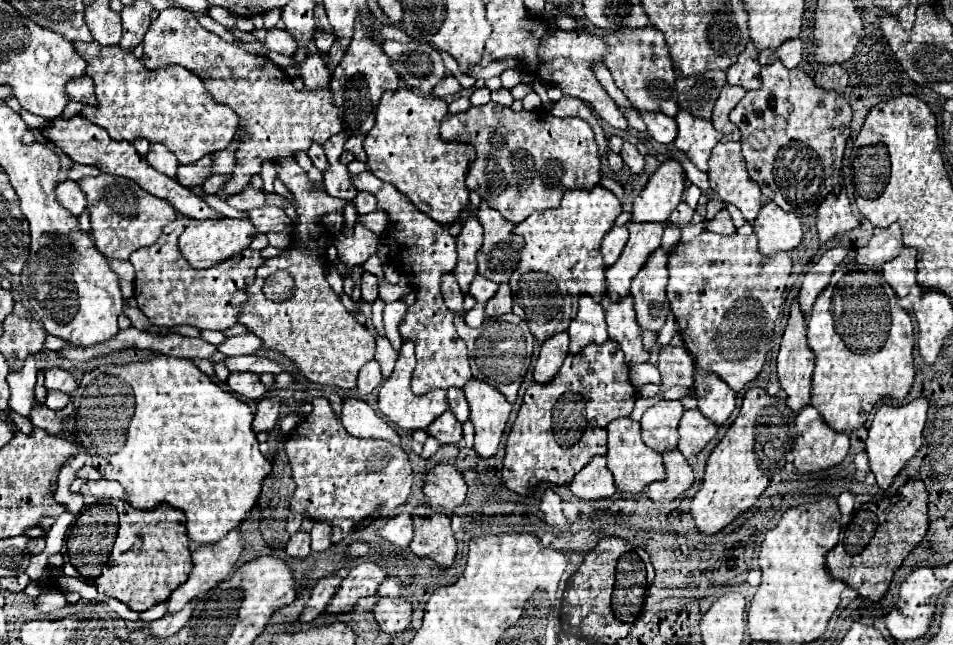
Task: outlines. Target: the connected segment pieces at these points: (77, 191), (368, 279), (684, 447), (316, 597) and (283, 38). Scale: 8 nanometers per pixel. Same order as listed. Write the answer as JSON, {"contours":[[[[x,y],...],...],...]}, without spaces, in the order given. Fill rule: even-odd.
{"contours":[[[[74,180],[60,182],[56,188],[56,196],[64,204],[64,208],[74,212],[74,216],[80,216],[82,210],[86,208],[86,194],[82,192],[80,184]]],[[[370,272],[362,274],[362,298],[368,302],[374,302],[378,298],[378,278]]],[[[688,408],[682,414],[680,420],[680,440],[678,440],[678,450],[686,456],[692,458],[696,456],[706,444],[708,440],[718,432],[718,426],[708,420],[698,408]]],[[[338,572],[320,578],[320,580],[312,586],[312,596],[310,596],[310,600],[308,600],[308,604],[306,604],[306,608],[304,608],[302,616],[300,616],[300,620],[302,620],[302,622],[310,622],[310,620],[314,620],[320,612],[324,612],[326,606],[328,606],[328,602],[330,602],[330,598],[332,598],[334,592],[338,590],[340,582],[342,582],[342,576],[340,576]]],[[[270,28],[266,30],[266,40],[264,40],[264,46],[268,50],[274,50],[274,52],[280,52],[280,54],[288,54],[292,56],[298,48],[296,40],[290,36],[290,32],[286,30],[280,30],[280,28]]]]}

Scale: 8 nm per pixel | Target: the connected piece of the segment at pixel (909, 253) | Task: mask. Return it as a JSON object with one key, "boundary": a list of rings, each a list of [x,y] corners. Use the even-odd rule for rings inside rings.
{"boundary":[[[904,246],[894,260],[882,264],[884,280],[896,290],[898,296],[922,296],[922,288],[916,282],[916,248]]]}

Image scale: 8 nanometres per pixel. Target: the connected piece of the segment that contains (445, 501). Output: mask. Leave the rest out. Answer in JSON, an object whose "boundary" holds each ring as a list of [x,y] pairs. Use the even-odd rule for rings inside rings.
{"boundary":[[[436,464],[426,474],[424,494],[432,508],[452,512],[466,498],[466,482],[462,474],[450,464]]]}

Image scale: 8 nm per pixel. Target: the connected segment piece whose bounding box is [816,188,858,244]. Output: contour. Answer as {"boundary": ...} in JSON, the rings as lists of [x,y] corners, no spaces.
{"boundary":[[[844,188],[838,194],[830,192],[820,202],[818,220],[816,220],[820,244],[824,244],[834,234],[842,234],[842,232],[854,228],[856,224],[858,224],[858,220],[854,218],[854,214],[850,210],[850,200],[848,200]]]}

